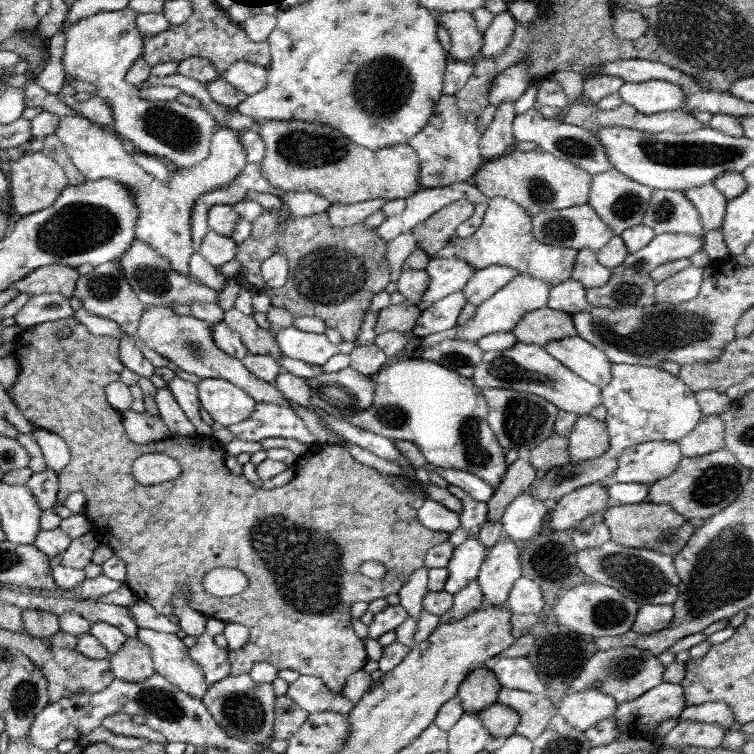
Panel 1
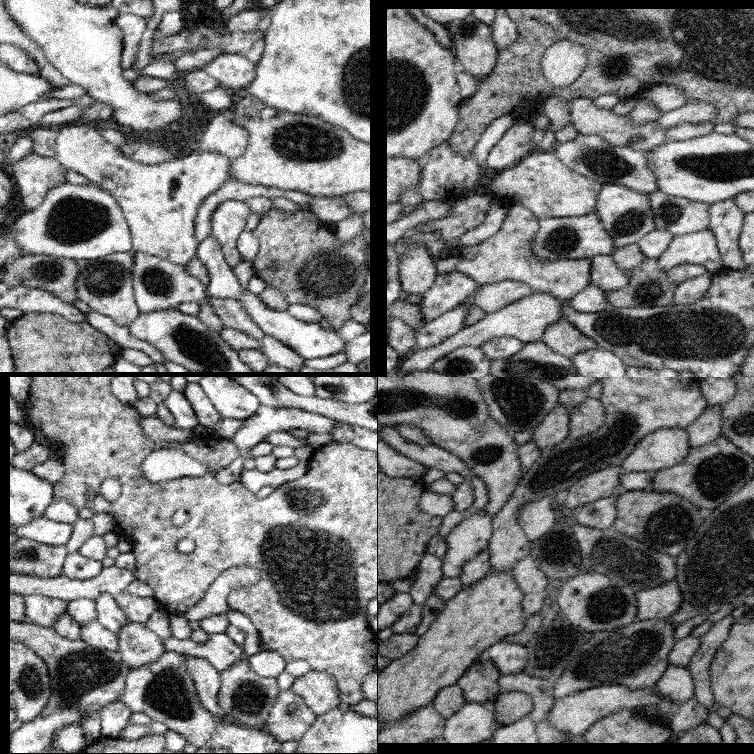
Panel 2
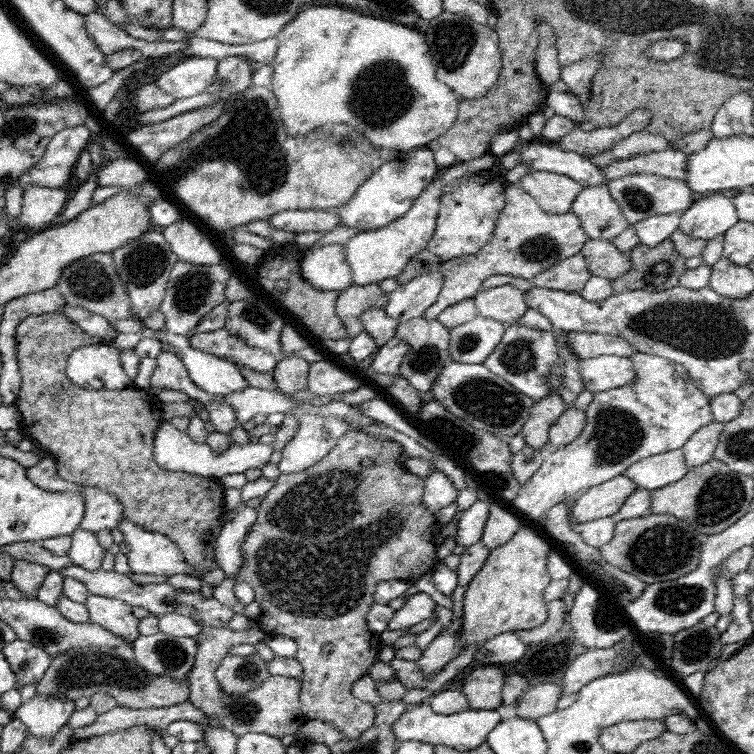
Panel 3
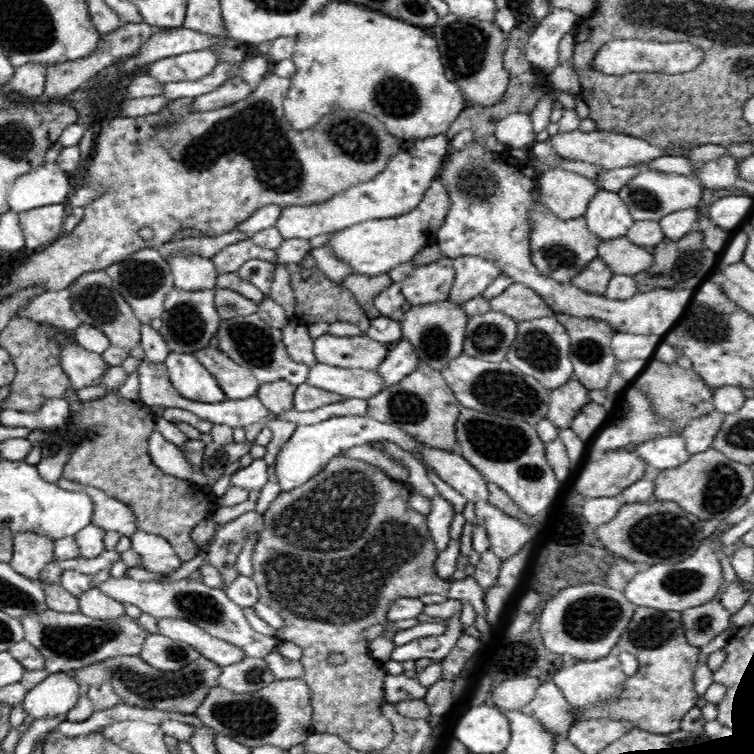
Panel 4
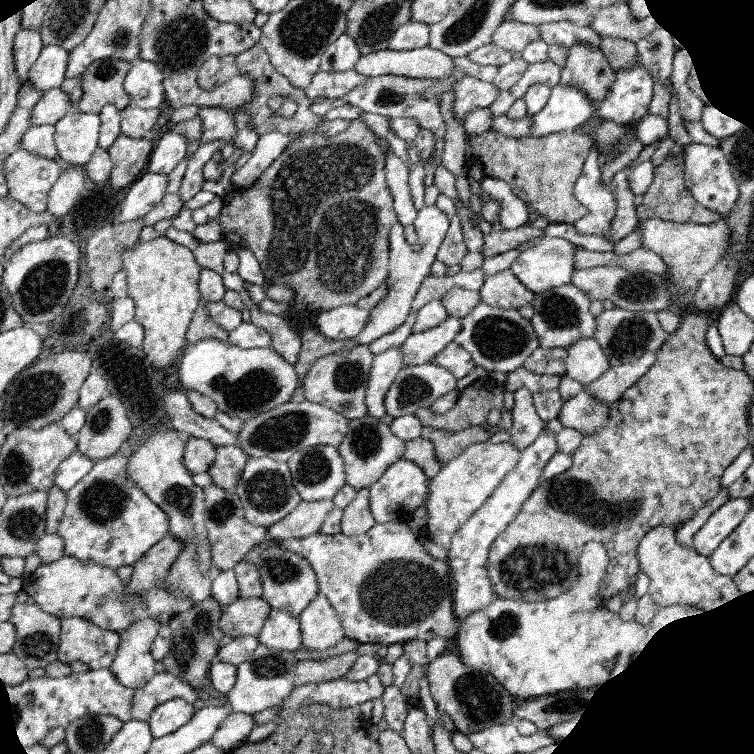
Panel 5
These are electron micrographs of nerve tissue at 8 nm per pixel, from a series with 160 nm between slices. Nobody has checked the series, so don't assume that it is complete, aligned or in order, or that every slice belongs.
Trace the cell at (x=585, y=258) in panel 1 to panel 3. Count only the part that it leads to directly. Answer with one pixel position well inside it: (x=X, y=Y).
(x=604, y=259)

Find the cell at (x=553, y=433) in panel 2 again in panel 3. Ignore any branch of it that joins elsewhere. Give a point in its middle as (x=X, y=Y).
(x=545, y=413)

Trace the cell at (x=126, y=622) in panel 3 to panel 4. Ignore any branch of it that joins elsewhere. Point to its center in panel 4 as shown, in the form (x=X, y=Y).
(x=93, y=603)

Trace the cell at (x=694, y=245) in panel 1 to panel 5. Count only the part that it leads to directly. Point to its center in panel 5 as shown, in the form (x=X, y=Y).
(x=167, y=717)

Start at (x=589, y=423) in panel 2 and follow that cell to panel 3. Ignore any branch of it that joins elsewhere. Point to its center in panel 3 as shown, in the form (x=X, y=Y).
(x=567, y=429)

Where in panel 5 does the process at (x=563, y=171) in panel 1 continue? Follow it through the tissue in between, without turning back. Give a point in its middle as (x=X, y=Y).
(x=320, y=629)

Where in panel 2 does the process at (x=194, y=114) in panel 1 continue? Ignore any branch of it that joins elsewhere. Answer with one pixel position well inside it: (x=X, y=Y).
(x=85, y=42)

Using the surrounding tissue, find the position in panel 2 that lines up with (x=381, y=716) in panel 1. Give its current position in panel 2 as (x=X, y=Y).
(x=382, y=705)

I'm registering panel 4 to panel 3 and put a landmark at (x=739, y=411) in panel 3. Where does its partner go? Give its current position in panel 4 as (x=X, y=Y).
(x=736, y=401)

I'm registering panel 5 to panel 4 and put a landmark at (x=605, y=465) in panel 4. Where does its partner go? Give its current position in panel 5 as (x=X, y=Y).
(x=120, y=424)

